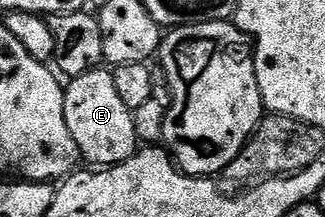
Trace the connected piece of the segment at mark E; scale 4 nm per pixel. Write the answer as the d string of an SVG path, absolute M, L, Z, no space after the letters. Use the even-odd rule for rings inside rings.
M109 69L89 70L84 76L71 78L65 83L64 120L68 120L68 132L76 140L79 155L86 158L91 167L119 166L139 149L140 143L134 127L134 115L116 93L116 80Z

